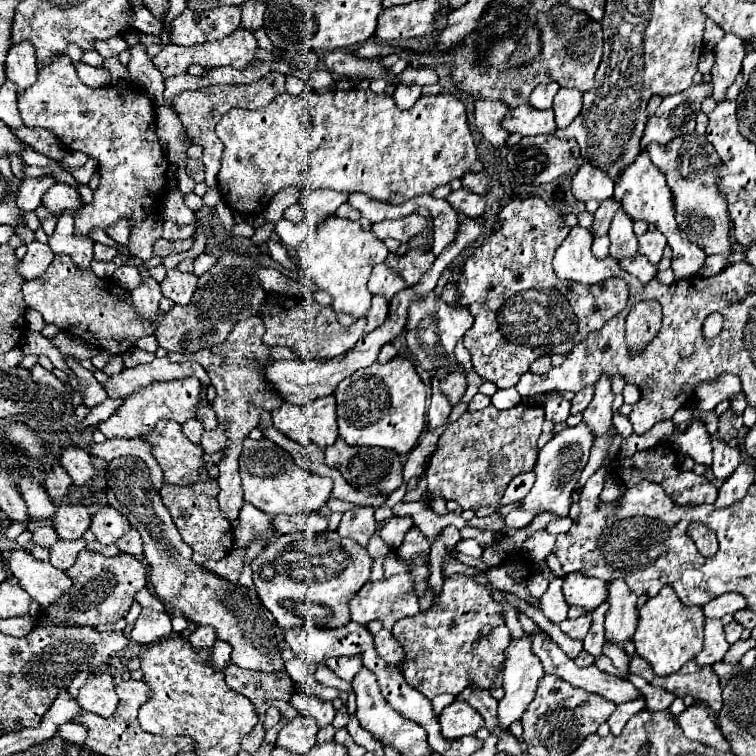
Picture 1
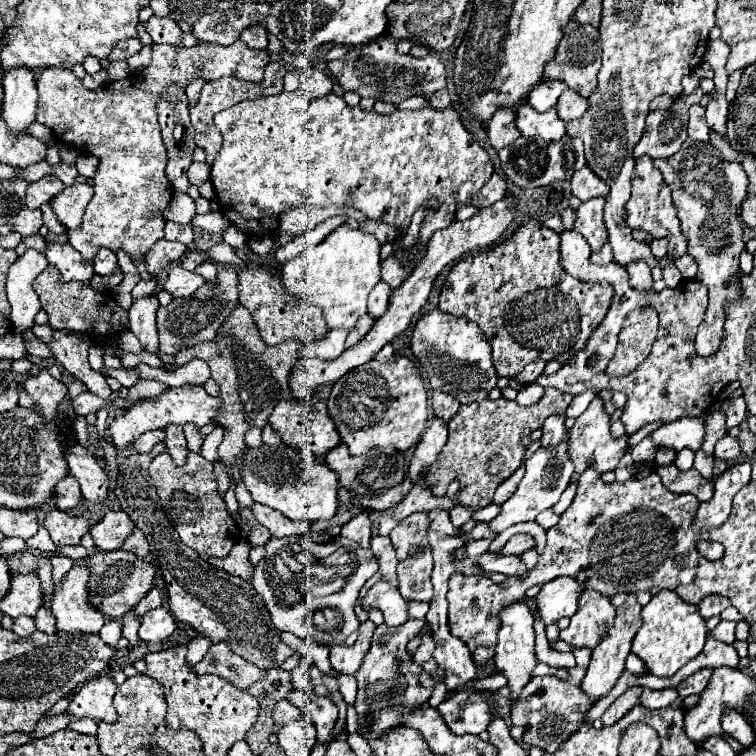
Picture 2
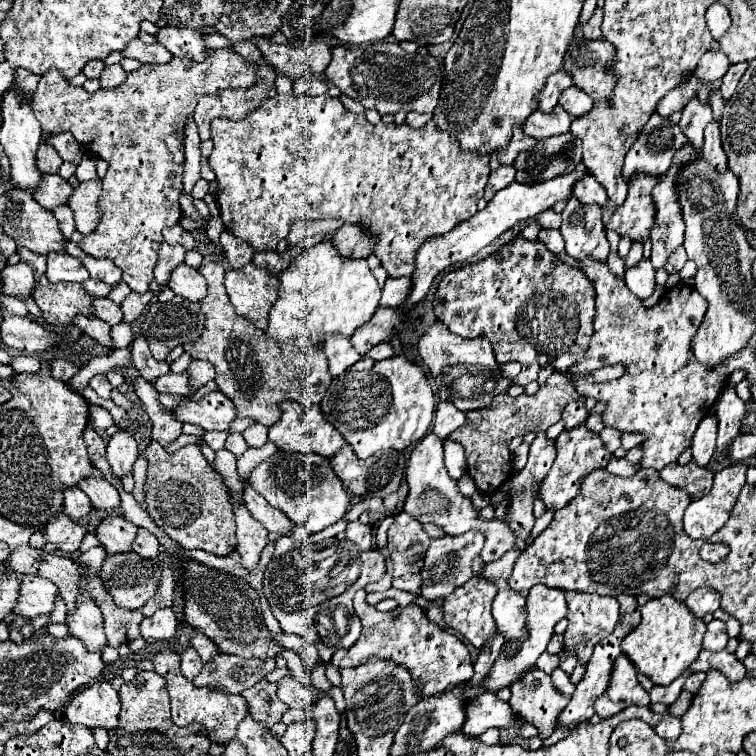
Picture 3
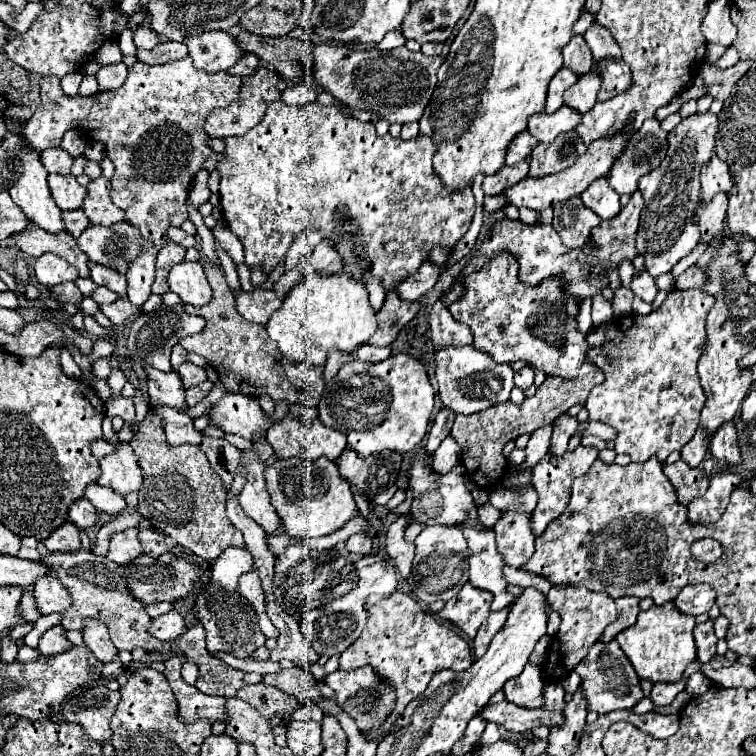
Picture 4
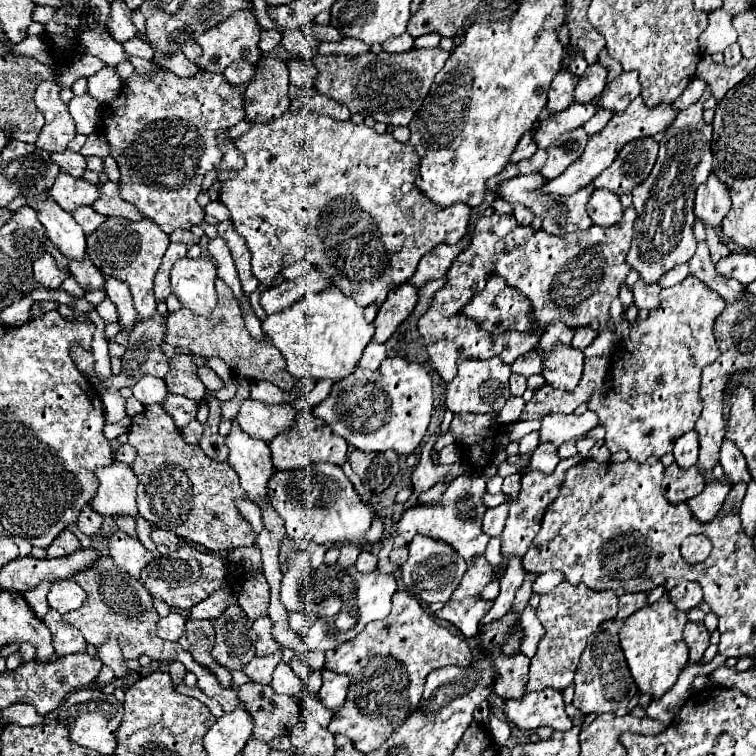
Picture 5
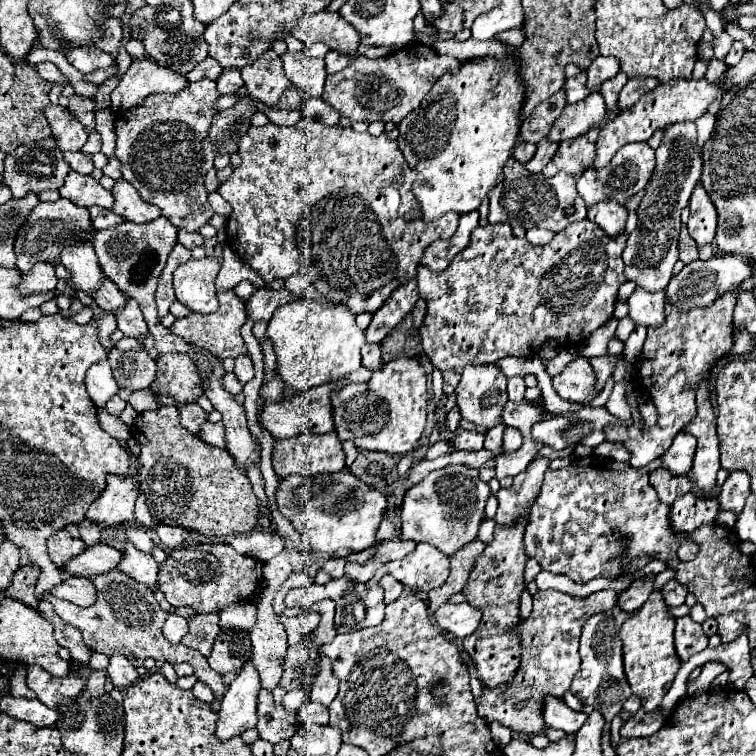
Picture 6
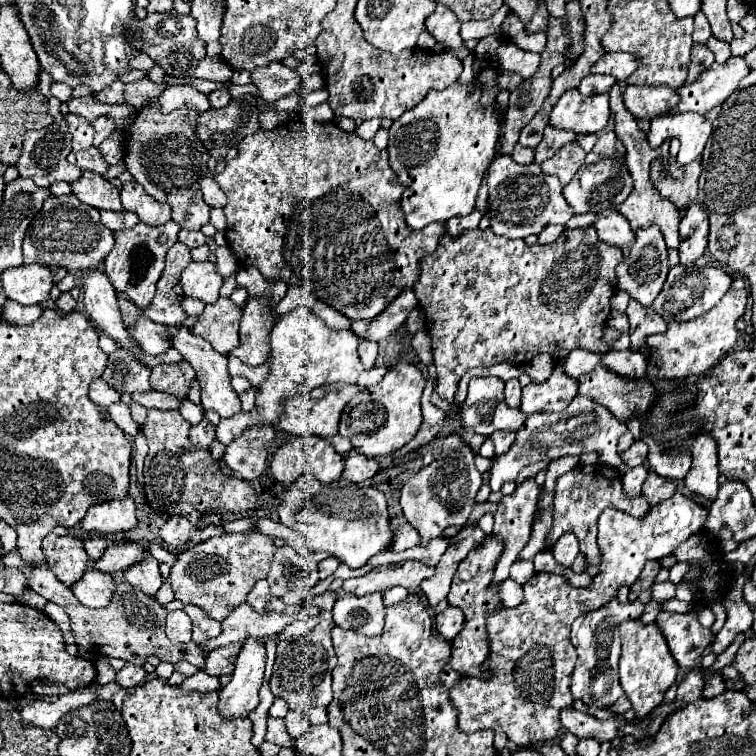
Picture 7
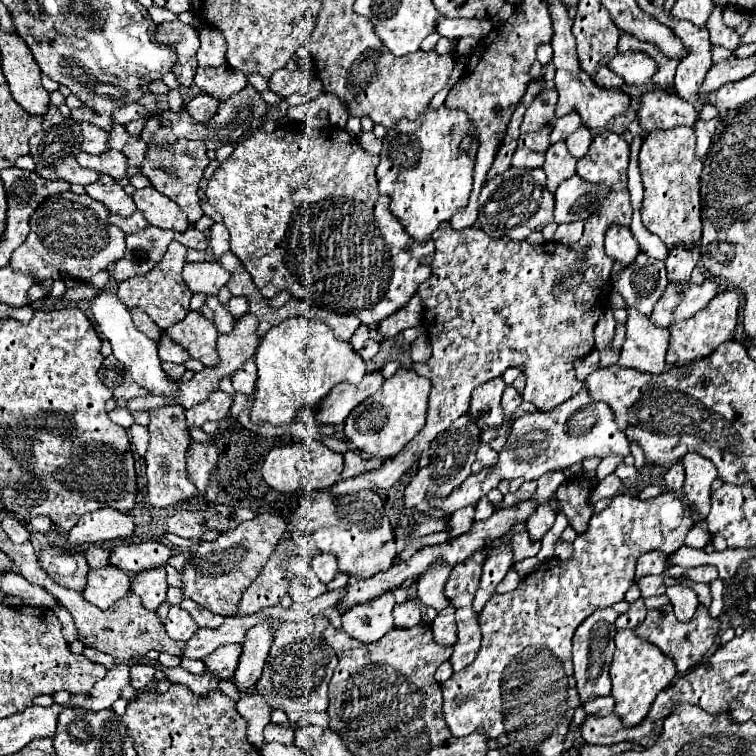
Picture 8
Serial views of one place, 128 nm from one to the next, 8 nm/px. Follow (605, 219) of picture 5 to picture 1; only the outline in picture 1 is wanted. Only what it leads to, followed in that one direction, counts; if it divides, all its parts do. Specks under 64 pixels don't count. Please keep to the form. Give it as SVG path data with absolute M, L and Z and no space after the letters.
M584 162L572 180L572 192L580 202L586 200L606 200L614 194L614 182L602 170Z

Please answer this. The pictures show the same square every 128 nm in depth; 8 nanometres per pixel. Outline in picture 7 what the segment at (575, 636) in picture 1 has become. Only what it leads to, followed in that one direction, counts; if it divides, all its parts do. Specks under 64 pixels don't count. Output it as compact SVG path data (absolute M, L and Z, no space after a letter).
M676 492L672 498L652 506L644 518L634 518L624 514L622 510L604 510L598 518L598 548L600 548L600 572L592 578L592 586L576 588L564 576L554 572L538 572L524 584L524 600L516 608L500 608L486 614L486 632L490 642L490 656L482 666L482 672L488 678L472 678L462 676L450 690L450 702L458 710L458 724L462 732L474 732L480 728L490 728L494 732L504 732L516 746L534 746L542 742L552 742L560 736L560 710L572 708L570 694L570 674L576 664L576 650L568 644L572 622L590 610L596 610L616 598L620 586L632 586L632 582L642 572L648 560L660 560L672 554L678 544L682 544L688 536L700 532L704 528L708 510L684 494Z

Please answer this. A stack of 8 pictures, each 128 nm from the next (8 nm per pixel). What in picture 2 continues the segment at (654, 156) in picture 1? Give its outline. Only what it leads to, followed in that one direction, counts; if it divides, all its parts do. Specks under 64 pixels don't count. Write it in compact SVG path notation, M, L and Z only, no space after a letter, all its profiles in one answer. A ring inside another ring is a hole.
M686 140L686 144L666 160L656 160L654 166L664 174L664 182L672 190L672 202L678 212L682 234L688 242L688 254L698 262L696 282L708 288L708 310L696 334L696 350L700 356L716 354L724 338L724 302L740 294L736 274L740 274L738 258L746 250L744 230L738 220L740 204L746 200L748 176L738 162L726 162L712 144ZM732 278L732 282L728 282Z

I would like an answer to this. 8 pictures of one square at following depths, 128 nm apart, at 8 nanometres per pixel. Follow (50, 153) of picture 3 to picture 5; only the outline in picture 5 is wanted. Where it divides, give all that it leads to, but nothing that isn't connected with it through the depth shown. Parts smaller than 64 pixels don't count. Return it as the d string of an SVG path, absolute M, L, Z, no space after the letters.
M64 150L64 152L56 152L52 154L52 160L62 168L62 172L70 174L70 176L82 176L86 172L86 158L82 154L76 154L76 152L70 152L70 150Z

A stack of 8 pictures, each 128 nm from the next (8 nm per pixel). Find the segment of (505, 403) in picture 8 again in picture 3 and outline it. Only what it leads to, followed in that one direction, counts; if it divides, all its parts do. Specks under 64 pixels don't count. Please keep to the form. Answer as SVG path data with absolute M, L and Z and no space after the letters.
M536 364L524 366L524 368L522 368L522 372L514 378L514 382L516 382L516 384L520 384L520 386L526 386L526 384L530 384L532 380L536 380L536 378L538 378L538 372L540 372L540 366L536 366Z

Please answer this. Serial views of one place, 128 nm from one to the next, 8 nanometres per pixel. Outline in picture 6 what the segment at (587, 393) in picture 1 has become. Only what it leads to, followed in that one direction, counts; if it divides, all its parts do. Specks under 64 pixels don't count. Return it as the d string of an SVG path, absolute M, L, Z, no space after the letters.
M546 458L532 460L528 468L514 478L514 484L508 490L500 490L496 494L500 502L498 512L494 516L496 524L508 526L516 522L516 518L524 518L528 514L532 502L536 502L540 494L540 486L544 480L544 472L548 470L548 462L550 460Z

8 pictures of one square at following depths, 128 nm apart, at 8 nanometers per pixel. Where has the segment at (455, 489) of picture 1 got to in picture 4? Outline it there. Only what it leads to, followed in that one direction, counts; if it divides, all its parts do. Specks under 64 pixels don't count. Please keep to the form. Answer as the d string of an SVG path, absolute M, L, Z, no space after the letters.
M584 362L582 370L578 374L578 378L574 380L562 380L556 376L548 376L538 388L536 394L532 398L526 398L520 406L514 406L512 402L504 402L500 406L492 406L480 414L456 414L454 418L454 426L450 436L456 440L456 444L460 444L462 454L460 460L464 462L468 476L474 484L482 486L482 488L494 488L498 486L498 480L504 478L506 474L506 466L508 460L502 456L502 448L508 440L518 438L520 434L530 434L540 426L548 426L552 424L552 420L556 416L560 416L562 412L566 412L570 406L574 404L584 404L588 398L588 392L604 382L604 372L596 366L592 366L592 362Z

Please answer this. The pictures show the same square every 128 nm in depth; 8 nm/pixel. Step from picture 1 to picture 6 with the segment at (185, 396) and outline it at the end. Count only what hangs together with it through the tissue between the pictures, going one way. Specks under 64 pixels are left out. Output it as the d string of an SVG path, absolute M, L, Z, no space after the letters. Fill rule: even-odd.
M332 382L332 384L324 384L312 390L304 390L300 394L296 394L290 400L280 400L280 402L270 402L264 404L264 410L260 414L260 424L274 436L274 438L292 438L292 436L300 436L302 432L332 432L334 430L334 422L332 422L332 394L338 392L342 386L346 386L348 382ZM108 476L104 494L94 500L86 512L86 518L102 526L118 526L134 520L136 488L130 478Z

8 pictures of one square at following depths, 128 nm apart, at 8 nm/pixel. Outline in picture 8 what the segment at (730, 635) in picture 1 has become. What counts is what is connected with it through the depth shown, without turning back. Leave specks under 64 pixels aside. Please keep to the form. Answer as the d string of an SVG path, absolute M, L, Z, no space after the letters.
M666 604L664 608L658 608L658 610L648 610L644 622L640 622L636 628L634 628L636 636L640 636L642 640L648 640L652 642L654 646L658 646L664 654L668 654L674 664L676 664L676 670L680 674L688 672L690 668L694 668L696 664L700 664L700 660L708 654L708 650L714 646L716 638L718 638L718 632L720 632L720 620L718 618L712 618L708 608L704 604L698 604L696 608L696 614L694 618L688 622L688 624L680 624L672 612L672 604Z

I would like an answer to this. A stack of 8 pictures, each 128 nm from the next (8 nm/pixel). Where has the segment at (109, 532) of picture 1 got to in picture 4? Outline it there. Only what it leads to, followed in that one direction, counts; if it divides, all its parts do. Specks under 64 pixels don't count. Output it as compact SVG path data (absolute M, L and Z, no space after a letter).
M128 528L110 538L110 548L108 548L106 558L116 564L126 566L128 562L140 558L140 554L144 554L144 550L138 540L138 528Z

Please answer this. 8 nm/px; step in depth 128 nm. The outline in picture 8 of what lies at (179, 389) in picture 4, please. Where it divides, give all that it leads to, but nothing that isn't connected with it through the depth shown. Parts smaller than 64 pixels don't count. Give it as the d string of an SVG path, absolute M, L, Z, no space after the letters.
M194 442L190 448L192 454L188 454L188 480L196 486L198 498L206 496L212 470L218 466L218 448L214 444L200 444Z

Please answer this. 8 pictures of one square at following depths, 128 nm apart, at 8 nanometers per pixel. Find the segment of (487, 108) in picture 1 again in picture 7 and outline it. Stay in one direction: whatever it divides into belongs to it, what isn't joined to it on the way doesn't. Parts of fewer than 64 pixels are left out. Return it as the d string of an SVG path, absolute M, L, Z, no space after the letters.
M516 146L514 152L512 152L512 158L518 162L518 164L530 164L534 162L534 150L532 148L524 148L524 146Z

